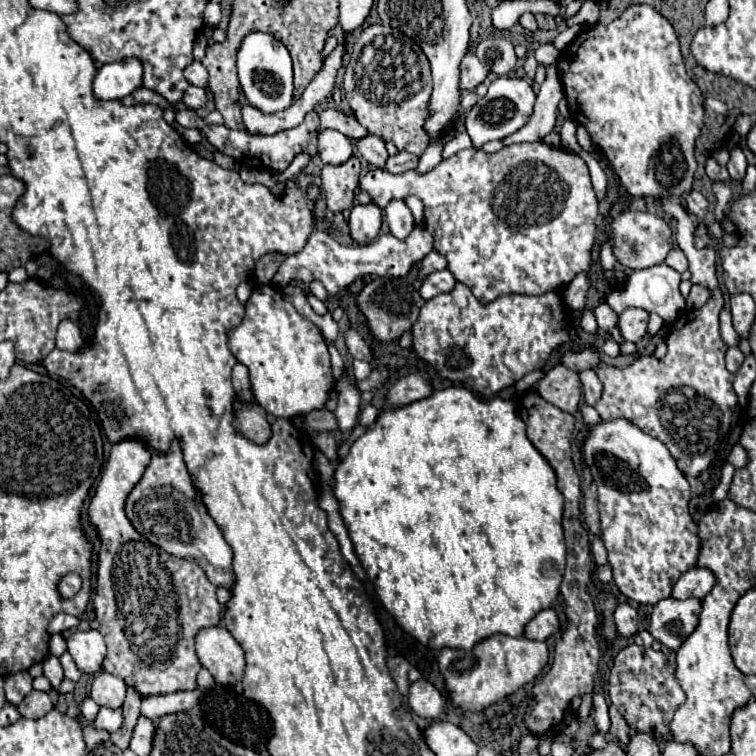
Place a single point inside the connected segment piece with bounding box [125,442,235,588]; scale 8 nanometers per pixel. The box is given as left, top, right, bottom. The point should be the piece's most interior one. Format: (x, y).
(179, 524)

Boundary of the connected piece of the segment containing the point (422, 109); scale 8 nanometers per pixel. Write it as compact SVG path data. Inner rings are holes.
M373 24L361 32L345 66L343 90L357 122L371 134L393 142L399 150L421 156L429 146L423 134L427 102L431 96L431 70L423 50L403 32Z

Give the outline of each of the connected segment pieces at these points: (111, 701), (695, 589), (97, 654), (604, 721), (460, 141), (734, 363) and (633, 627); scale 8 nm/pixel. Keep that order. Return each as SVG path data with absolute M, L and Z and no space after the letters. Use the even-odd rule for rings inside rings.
M105 670L97 672L91 684L91 698L99 704L99 706L109 706L109 708L119 708L125 700L125 682L115 676L109 674Z
M691 568L685 574L681 574L681 578L675 582L675 586L671 590L671 598L675 598L675 600L685 600L685 598L703 600L711 592L713 584L715 584L715 578L711 578L711 570Z
M97 630L75 632L67 638L67 650L73 656L75 664L81 672L97 672L101 670L101 662L105 658L105 642Z
M601 690L593 692L593 720L601 734L607 734L609 730L609 712L607 712L607 700Z
M459 132L457 136L453 136L453 138L445 144L445 148L443 148L443 160L449 158L449 156L453 156L453 154L457 154L457 152L463 150L463 148L469 148L469 146L471 146L469 134L467 134L467 132Z
M729 348L727 350L727 354L725 354L725 362L727 362L727 370L729 372L737 372L739 370L739 366L741 366L741 362L743 362L743 354L741 354L741 350L739 348Z
M623 602L617 606L615 610L615 624L617 624L617 632L621 636L633 636L637 632L637 622L639 622L639 616L637 616L637 610Z

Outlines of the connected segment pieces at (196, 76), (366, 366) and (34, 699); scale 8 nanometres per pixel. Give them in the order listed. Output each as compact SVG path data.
M193 62L185 68L185 78L189 84L193 86L199 86L199 88L205 88L207 86L207 70L201 62Z
M354 360L352 363L352 371L357 381L366 379L368 377L368 372L370 374L371 370L370 363L363 360Z
M33 690L29 696L25 696L25 700L17 706L17 710L21 712L23 718L41 718L51 708L53 708L53 702L51 702L49 694L43 694L37 690Z

